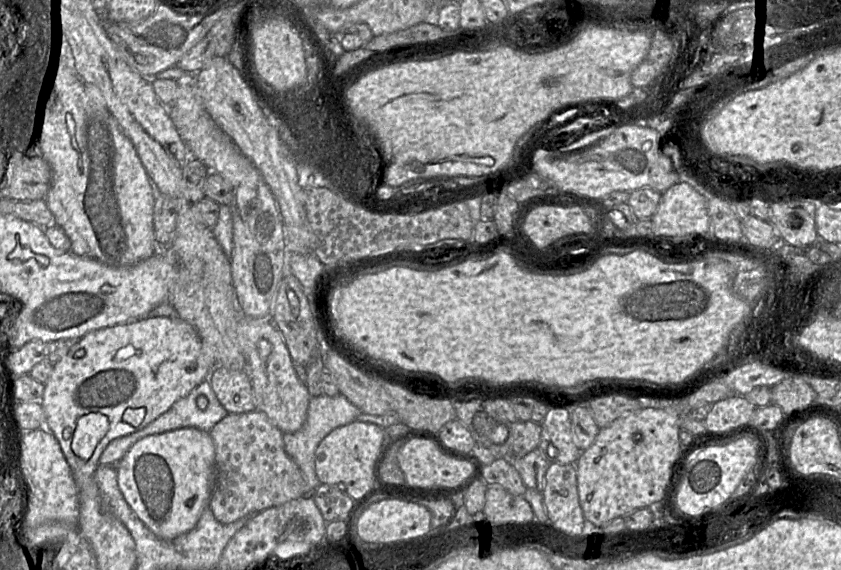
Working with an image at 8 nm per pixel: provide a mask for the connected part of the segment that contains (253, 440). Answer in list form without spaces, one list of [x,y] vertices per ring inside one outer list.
[[[265,413],[228,414],[209,434],[215,447],[215,488],[209,508],[220,523],[229,524],[312,493],[298,465],[285,452],[283,432]]]

